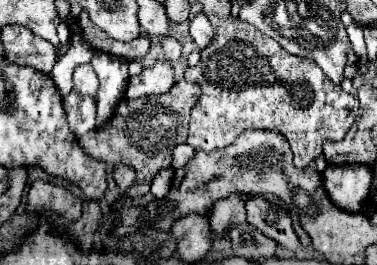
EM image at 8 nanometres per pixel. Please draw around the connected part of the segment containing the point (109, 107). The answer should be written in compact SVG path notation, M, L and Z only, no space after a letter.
M94 52L90 64L100 80L96 94L96 126L104 126L126 94L128 62L118 56L108 56L106 52Z

